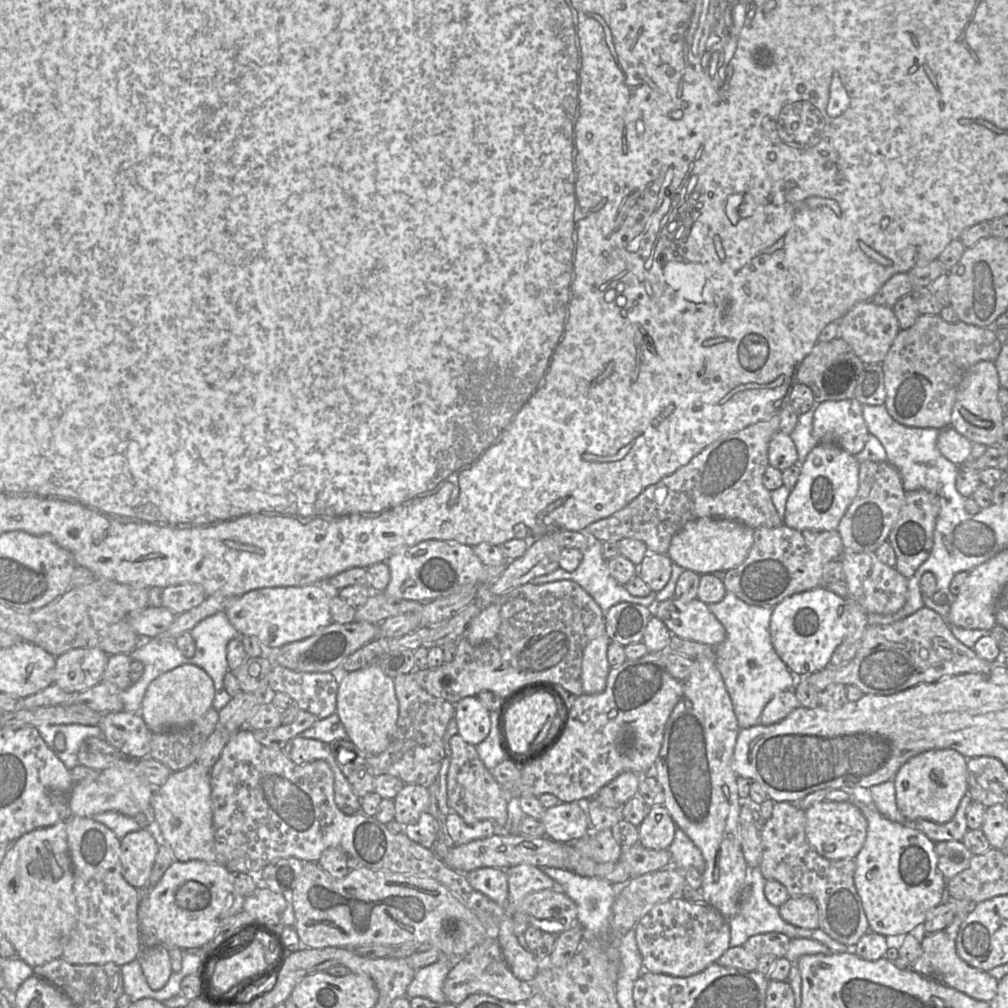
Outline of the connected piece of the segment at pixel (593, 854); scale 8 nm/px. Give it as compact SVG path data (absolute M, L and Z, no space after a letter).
M590 827L583 837L575 841L569 841L564 843L572 844L572 846L576 850L597 863L617 862L622 853L621 845L614 839L611 830L609 829L597 830L593 827Z

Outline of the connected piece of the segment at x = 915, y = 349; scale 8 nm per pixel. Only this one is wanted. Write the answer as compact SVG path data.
M920 314L911 327L900 330L881 364L886 390L884 405L891 417L909 427L936 429L949 427L957 388L965 372L980 361L995 362L1002 350L1003 345L997 339L995 329L961 321L948 323L940 315Z

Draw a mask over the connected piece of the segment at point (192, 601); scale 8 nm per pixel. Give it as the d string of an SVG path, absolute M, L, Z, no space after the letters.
M195 583L168 586L162 590L162 606L180 615L199 606L206 596L204 589Z

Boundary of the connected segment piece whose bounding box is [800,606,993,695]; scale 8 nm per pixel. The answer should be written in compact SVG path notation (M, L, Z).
M924 606L892 624L868 625L860 649L848 663L839 667L828 665L821 671L800 678L806 679L820 692L830 685L843 684L854 685L866 694L891 695L921 683L932 683L949 676L964 673L988 673L992 666L992 662L980 658L974 649L967 647L953 635L944 617Z

